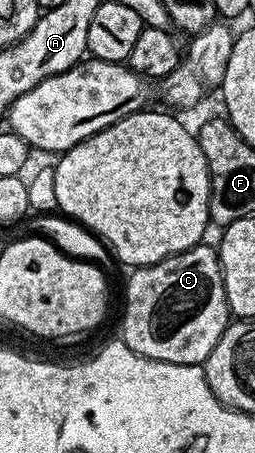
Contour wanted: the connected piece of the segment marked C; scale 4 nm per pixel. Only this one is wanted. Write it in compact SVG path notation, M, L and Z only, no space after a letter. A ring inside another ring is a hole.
M198 245L155 265L136 268L125 283L120 342L148 359L204 364L231 322L221 262L212 246Z

